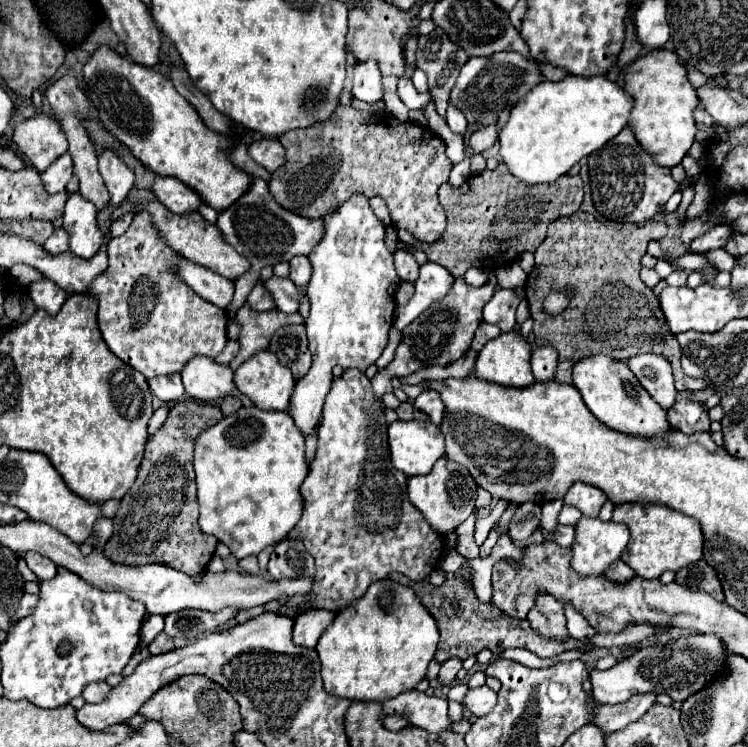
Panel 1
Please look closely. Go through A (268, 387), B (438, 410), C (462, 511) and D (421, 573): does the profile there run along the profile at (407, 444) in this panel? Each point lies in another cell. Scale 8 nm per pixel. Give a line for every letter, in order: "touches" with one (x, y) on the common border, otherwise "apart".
A: apart
B: touches (426, 421)
C: touches (429, 471)
D: touches (389, 455)

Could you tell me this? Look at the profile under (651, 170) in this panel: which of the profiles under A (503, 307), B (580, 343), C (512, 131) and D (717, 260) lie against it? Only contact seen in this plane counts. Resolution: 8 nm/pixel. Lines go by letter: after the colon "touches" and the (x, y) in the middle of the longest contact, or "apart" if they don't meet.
A: apart
B: touches (636, 223)
C: touches (608, 141)
D: apart

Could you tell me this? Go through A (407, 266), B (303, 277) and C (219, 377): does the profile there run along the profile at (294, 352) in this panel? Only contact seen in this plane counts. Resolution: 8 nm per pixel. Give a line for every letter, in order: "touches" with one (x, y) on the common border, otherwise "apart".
A: apart
B: apart
C: apart

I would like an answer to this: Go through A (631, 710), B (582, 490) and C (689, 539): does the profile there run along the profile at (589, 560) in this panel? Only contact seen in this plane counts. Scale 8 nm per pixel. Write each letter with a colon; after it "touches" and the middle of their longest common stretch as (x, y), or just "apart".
A: apart
B: touches (590, 517)
C: touches (629, 532)

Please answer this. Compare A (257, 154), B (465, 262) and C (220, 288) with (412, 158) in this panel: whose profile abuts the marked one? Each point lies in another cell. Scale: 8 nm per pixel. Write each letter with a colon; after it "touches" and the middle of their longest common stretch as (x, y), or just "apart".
A: touches (284, 160)
B: touches (444, 213)
C: apart

